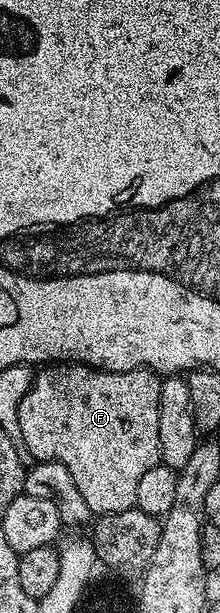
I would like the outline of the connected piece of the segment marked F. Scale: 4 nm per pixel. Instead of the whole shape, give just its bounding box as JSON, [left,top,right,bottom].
[18,362,162,516]

